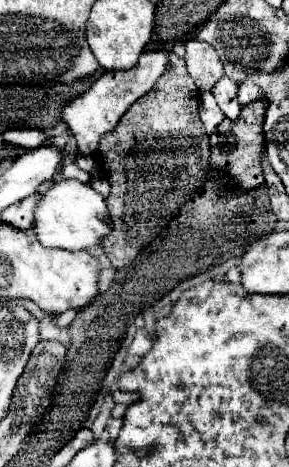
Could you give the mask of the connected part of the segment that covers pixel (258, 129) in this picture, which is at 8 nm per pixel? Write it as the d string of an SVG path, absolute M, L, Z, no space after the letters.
M258 98L248 106L242 106L238 120L224 120L216 132L210 136L210 162L214 170L222 170L234 180L238 180L238 190L246 192L258 188L264 182L262 174L262 154L264 154L264 114L268 102Z

